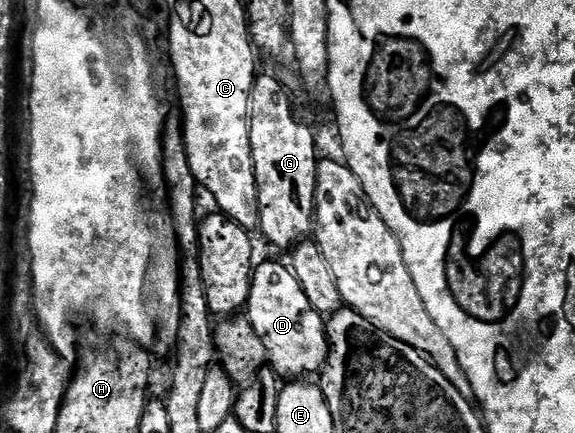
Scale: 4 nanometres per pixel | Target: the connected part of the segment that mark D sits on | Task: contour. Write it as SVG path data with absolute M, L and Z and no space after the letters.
M260 261L253 269L250 284L250 300L245 310L254 331L265 344L268 363L278 375L285 378L301 378L309 372L318 373L327 360L328 340L324 315L319 314L306 299L301 284L286 263Z

